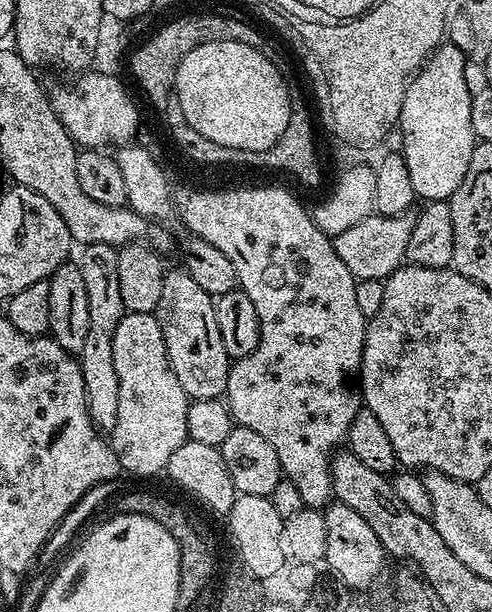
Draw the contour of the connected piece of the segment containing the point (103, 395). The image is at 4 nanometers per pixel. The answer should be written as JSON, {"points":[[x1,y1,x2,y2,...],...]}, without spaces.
{"points":[[87,244,81,251,76,263,88,289,88,334,84,337,84,350,77,353,78,365,84,374,88,414,94,427,103,434,110,434,116,426,116,410,120,410,120,378,116,378,112,338,116,338,116,326,120,326,120,318,127,313,120,299,120,274,116,271,118,248,113,244]]}

